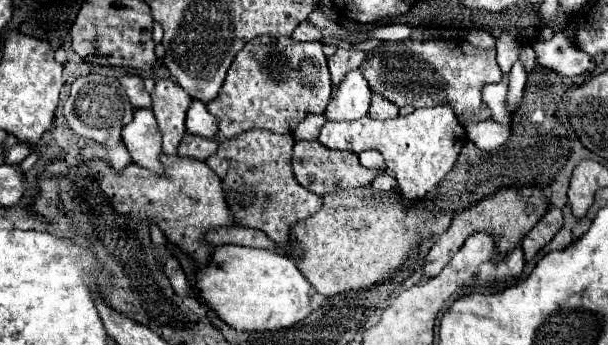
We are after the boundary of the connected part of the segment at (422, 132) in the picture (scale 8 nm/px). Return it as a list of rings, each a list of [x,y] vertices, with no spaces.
[[[449,106],[419,108],[407,116],[397,116],[391,120],[373,120],[369,116],[353,122],[325,122],[319,138],[323,146],[333,150],[365,152],[377,150],[383,154],[387,170],[391,170],[401,186],[401,194],[409,200],[421,200],[429,190],[433,190],[445,174],[457,162],[457,156],[467,140],[465,128],[453,114]]]

